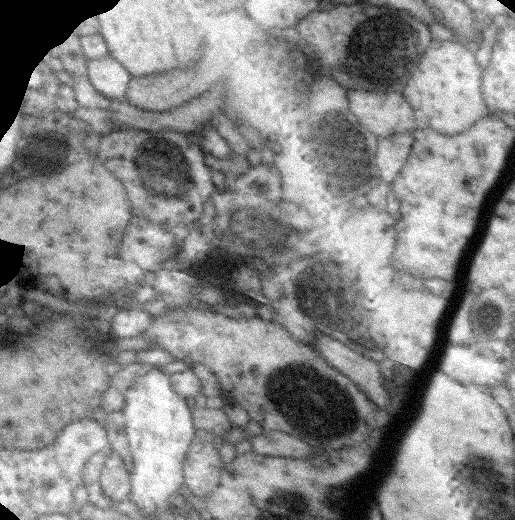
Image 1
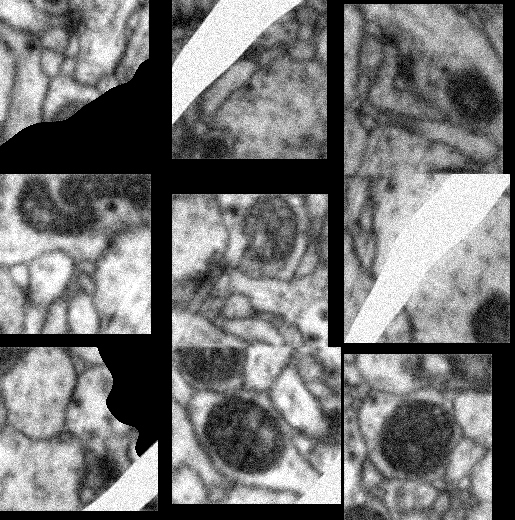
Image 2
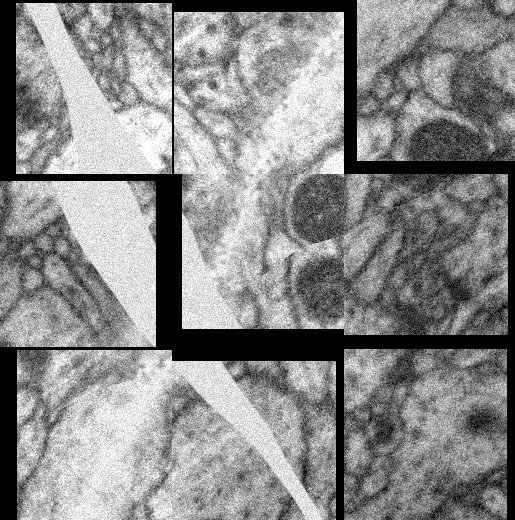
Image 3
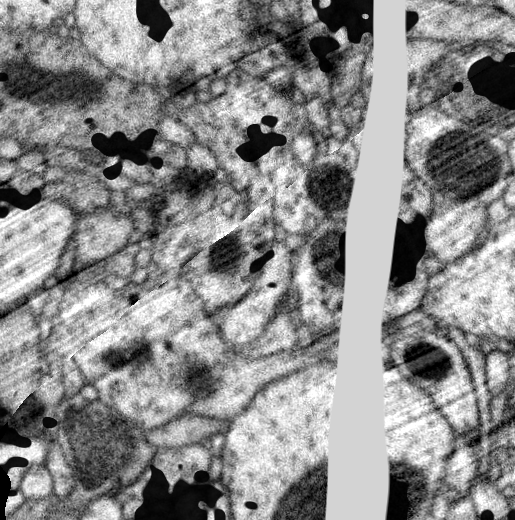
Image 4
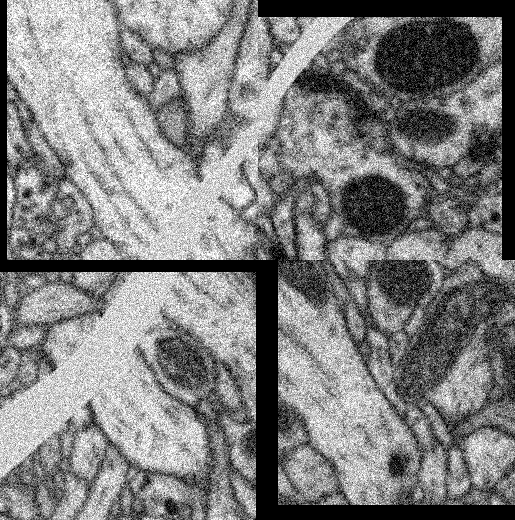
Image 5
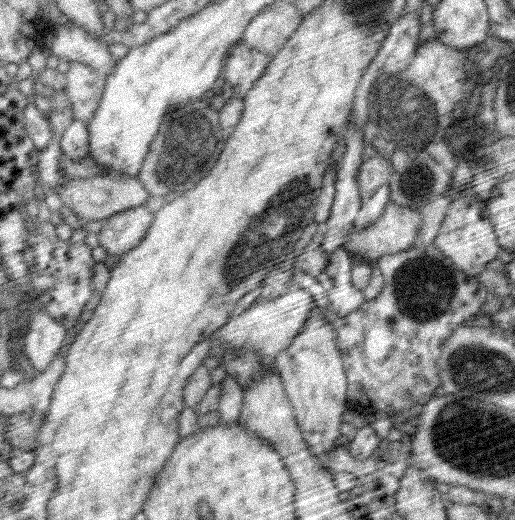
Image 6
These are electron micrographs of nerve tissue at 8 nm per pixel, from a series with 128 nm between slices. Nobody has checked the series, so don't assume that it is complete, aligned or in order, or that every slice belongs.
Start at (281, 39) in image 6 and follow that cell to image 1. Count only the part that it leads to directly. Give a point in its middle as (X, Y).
(160, 93)

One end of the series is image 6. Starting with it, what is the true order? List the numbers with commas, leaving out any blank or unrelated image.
6, 5, 3, 2, 1, 4

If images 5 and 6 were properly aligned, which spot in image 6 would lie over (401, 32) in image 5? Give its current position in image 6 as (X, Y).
(454, 463)

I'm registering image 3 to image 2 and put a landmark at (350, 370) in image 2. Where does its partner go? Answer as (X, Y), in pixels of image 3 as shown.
(408, 63)

